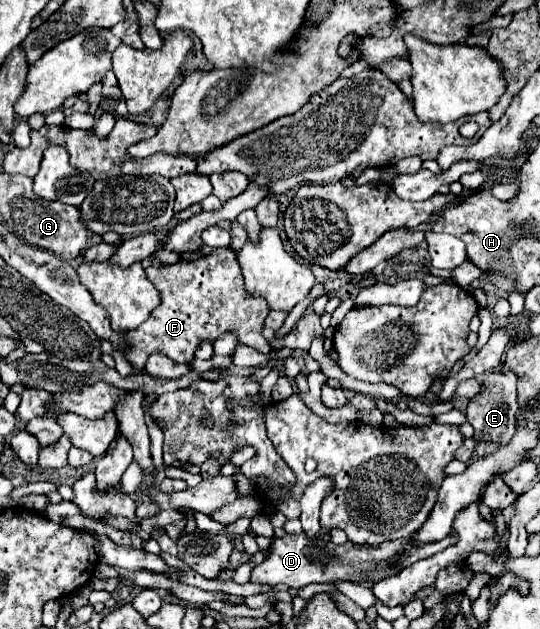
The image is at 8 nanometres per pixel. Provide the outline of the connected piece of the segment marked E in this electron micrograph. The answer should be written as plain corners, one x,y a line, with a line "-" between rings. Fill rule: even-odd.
499,367
483,379
483,391
475,399
471,399
471,403
467,407
467,419
475,429
473,439
477,443
485,441
485,443
501,445
501,441
503,441
503,445
509,445
509,441
515,433
515,413
519,409
515,379
517,379
517,375
513,375
507,367

